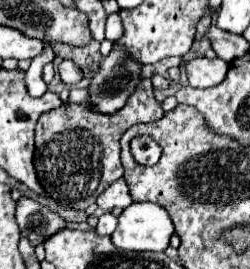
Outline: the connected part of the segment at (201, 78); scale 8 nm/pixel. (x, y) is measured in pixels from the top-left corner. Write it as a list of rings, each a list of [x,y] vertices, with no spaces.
[[[204,56],[194,58],[186,62],[186,72],[188,72],[188,82],[194,88],[210,88],[216,86],[224,80],[228,72],[228,64],[222,58],[208,60]]]

